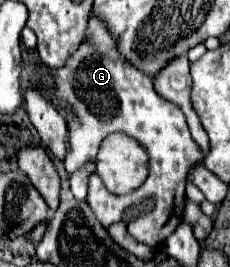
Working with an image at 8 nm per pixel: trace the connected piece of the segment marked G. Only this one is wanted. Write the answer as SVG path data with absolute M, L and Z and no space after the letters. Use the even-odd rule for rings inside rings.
M89 16L85 40L65 62L65 66L55 72L55 82L57 96L61 96L65 104L73 104L75 110L73 116L69 116L67 120L69 154L65 156L65 170L69 174L79 170L87 160L95 160L99 144L107 134L125 132L147 146L151 172L141 188L127 196L117 196L105 188L98 175L93 174L89 178L87 202L103 226L125 222L129 234L135 240L145 242L151 248L159 248L169 232L173 232L173 228L177 228L177 224L183 220L187 168L203 160L203 152L193 142L183 112L173 102L161 98L155 92L151 78L133 68L117 52L117 42L113 40L113 34L97 16ZM147 200L153 200L153 210L139 212L133 218L125 216L131 206L139 206Z

